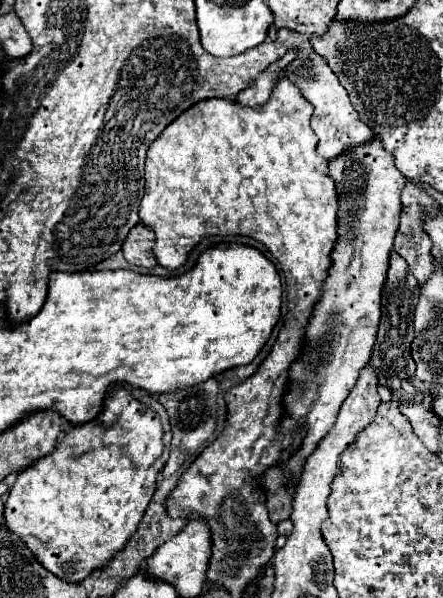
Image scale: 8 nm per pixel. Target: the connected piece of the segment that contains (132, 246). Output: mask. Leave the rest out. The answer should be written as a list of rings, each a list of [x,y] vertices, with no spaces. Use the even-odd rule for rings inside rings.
[[[138,223],[134,229],[130,229],[130,233],[122,245],[122,253],[124,253],[126,261],[132,265],[154,267],[156,257],[152,253],[152,245],[154,245],[154,231],[150,227]]]

